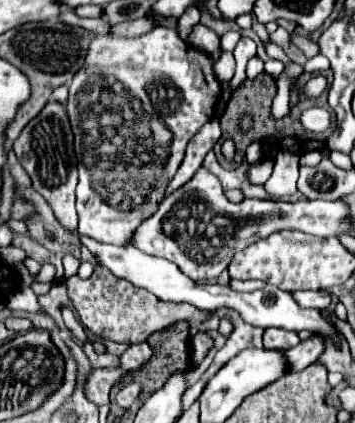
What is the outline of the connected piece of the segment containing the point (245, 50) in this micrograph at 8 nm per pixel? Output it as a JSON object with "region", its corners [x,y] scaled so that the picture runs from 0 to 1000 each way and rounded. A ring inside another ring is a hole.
{"region":[[[679,87],[656,123],[659,135],[665,135],[665,173],[659,173],[659,182],[648,191],[648,210],[637,220],[625,220],[625,239],[642,239],[648,234],[648,220],[693,187],[687,168],[693,168],[704,135],[721,130],[721,118],[721,104],[710,92],[701,87]]]}

